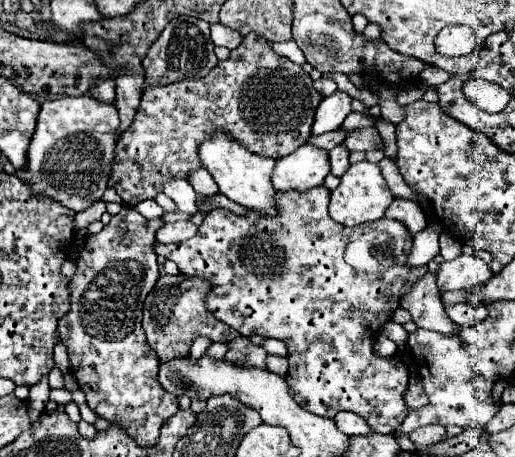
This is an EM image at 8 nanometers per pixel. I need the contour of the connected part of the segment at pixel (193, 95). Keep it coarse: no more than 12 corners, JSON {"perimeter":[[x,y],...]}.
{"perimeter":[[250,32],[208,76],[144,88],[108,188],[130,206],[222,128],[274,160],[322,94]]}

